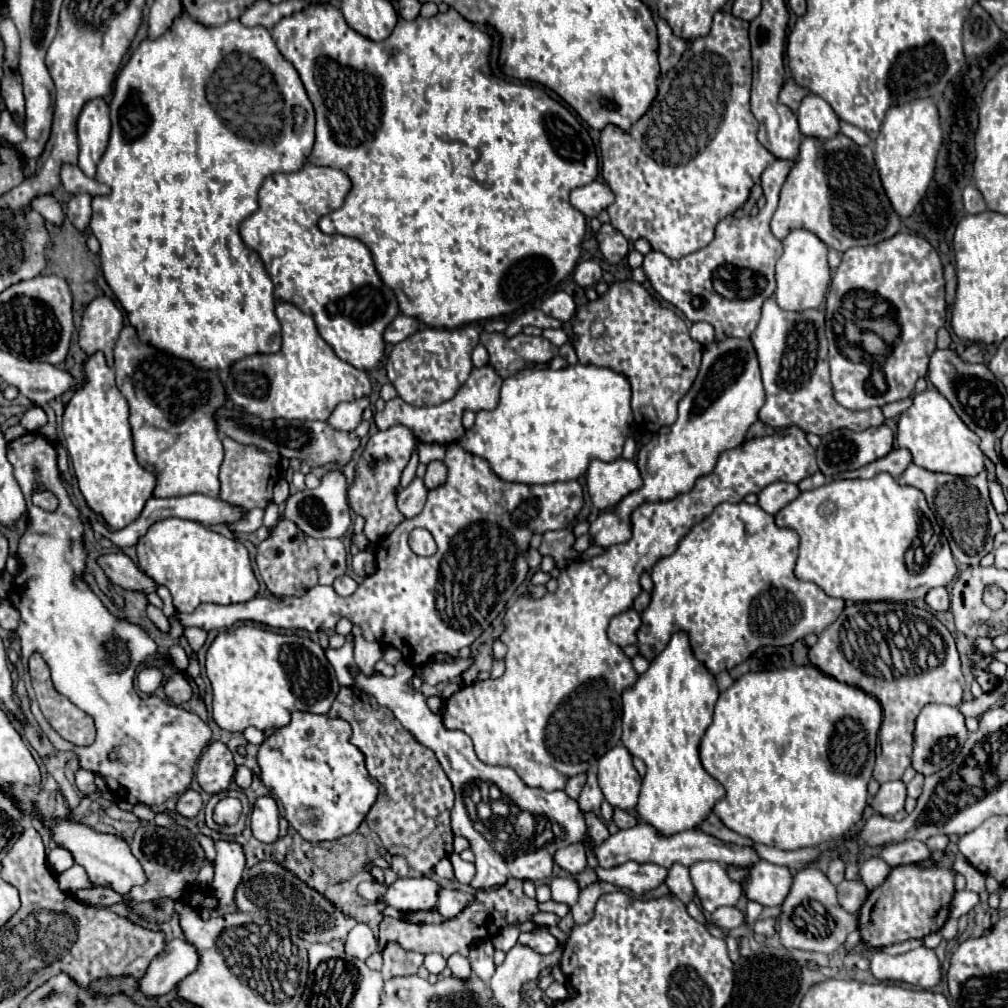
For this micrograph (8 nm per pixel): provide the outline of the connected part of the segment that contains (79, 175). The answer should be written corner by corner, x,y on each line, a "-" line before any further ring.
64,165
62,167
62,185
68,193
76,195
76,193
88,193
88,195
108,195
110,189
104,183
98,183
96,179
90,179
82,173
82,169
78,165

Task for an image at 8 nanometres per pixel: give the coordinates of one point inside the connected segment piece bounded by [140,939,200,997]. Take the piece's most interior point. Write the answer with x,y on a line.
179,958

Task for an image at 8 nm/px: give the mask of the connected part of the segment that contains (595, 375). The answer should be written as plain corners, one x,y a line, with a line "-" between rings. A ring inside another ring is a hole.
576,363
564,369
522,369
518,375
506,377
500,403
494,411
478,411
476,423
458,441
468,453
484,457
492,471
512,483
554,483
578,479
586,473
592,459
616,461
622,455
626,437
632,433
632,387
622,373
592,363

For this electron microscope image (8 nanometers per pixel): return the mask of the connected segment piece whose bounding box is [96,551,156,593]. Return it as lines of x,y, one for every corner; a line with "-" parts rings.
122,551
100,555
96,563
104,569
104,573
114,585
120,585
124,589
142,591
142,593
156,591
156,583
144,571
140,571
138,565

